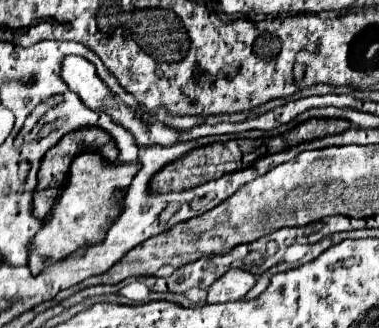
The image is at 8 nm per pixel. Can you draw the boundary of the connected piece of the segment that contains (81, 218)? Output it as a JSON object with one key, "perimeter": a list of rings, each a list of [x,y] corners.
{"perimeter":[[[85,151],[83,155],[77,155],[71,163],[69,169],[69,181],[59,197],[59,201],[53,207],[51,217],[47,217],[43,221],[41,231],[35,235],[35,239],[29,245],[29,269],[33,275],[39,275],[45,267],[49,267],[51,263],[57,263],[59,259],[67,259],[67,255],[73,255],[75,251],[101,243],[105,239],[107,227],[119,217],[123,201],[115,199],[115,193],[119,197],[125,195],[125,189],[131,185],[131,179],[137,175],[137,171],[141,169],[141,163],[103,163],[103,159],[99,159],[99,155],[95,155],[95,151]]]}

